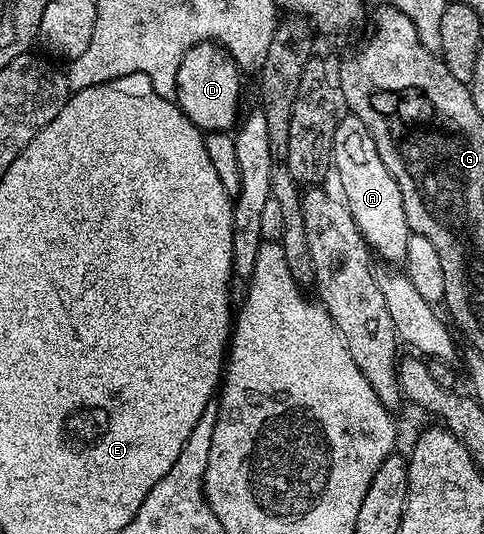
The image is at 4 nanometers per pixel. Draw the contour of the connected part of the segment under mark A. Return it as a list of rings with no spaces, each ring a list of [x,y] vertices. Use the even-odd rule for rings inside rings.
[[[355,115],[341,116],[332,136],[332,163],[334,173],[340,176],[343,200],[354,219],[356,229],[364,236],[369,250],[384,261],[403,263],[410,236],[402,191],[394,175],[383,162],[382,155],[372,138],[372,130]]]

